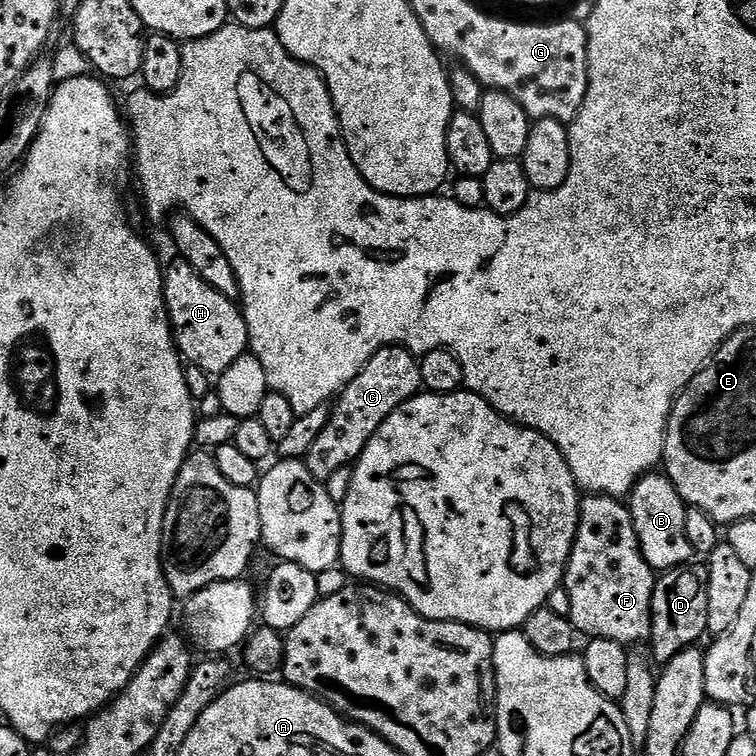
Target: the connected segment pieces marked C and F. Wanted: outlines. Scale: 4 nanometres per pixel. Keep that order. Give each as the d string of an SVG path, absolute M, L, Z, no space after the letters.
M399 346L380 348L366 367L345 386L344 391L335 397L330 422L322 426L322 434L318 434L318 438L314 438L306 450L310 474L314 474L318 481L328 482L339 468L347 469L359 460L370 438L374 438L378 426L382 426L382 422L386 422L394 410L411 400L421 388L420 362L413 353Z
M588 494L580 502L580 525L576 541L564 568L562 587L570 594L568 619L581 637L594 640L609 640L625 646L640 646L651 637L651 604L658 576L644 561L640 552L638 534L634 530L632 515L627 503L615 496Z

